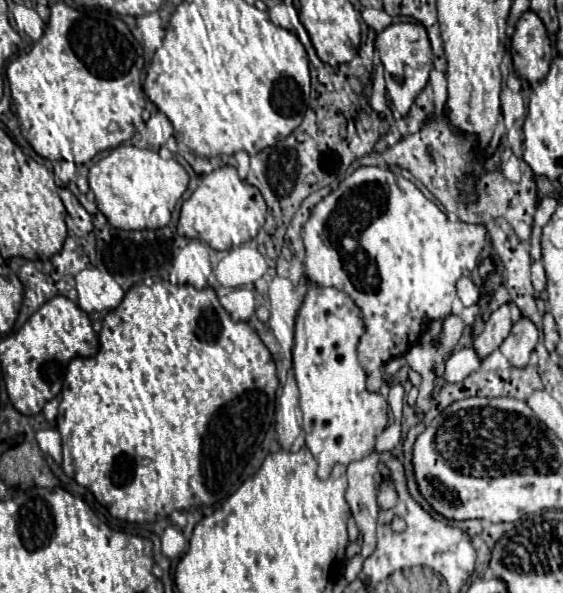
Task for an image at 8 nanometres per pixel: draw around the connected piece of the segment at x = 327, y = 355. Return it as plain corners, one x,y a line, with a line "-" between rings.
309,285
303,305
295,319
295,345
293,345
293,375
299,387
299,407
303,413
303,431
307,449
319,463
317,477
327,479
333,465
349,465
367,457
375,449
375,439
387,427
387,401
381,393
371,393
367,389
367,373
357,361
357,343
365,333
359,307
347,297
347,293
335,287

